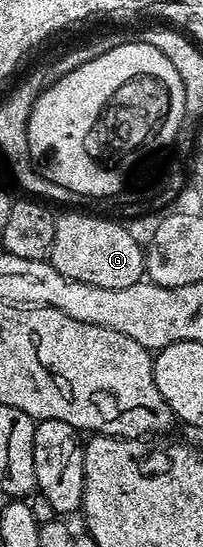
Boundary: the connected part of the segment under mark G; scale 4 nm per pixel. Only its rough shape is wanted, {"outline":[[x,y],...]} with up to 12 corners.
{"outline":[[82,211],[54,221],[56,273],[128,289],[143,244],[118,221]]}

